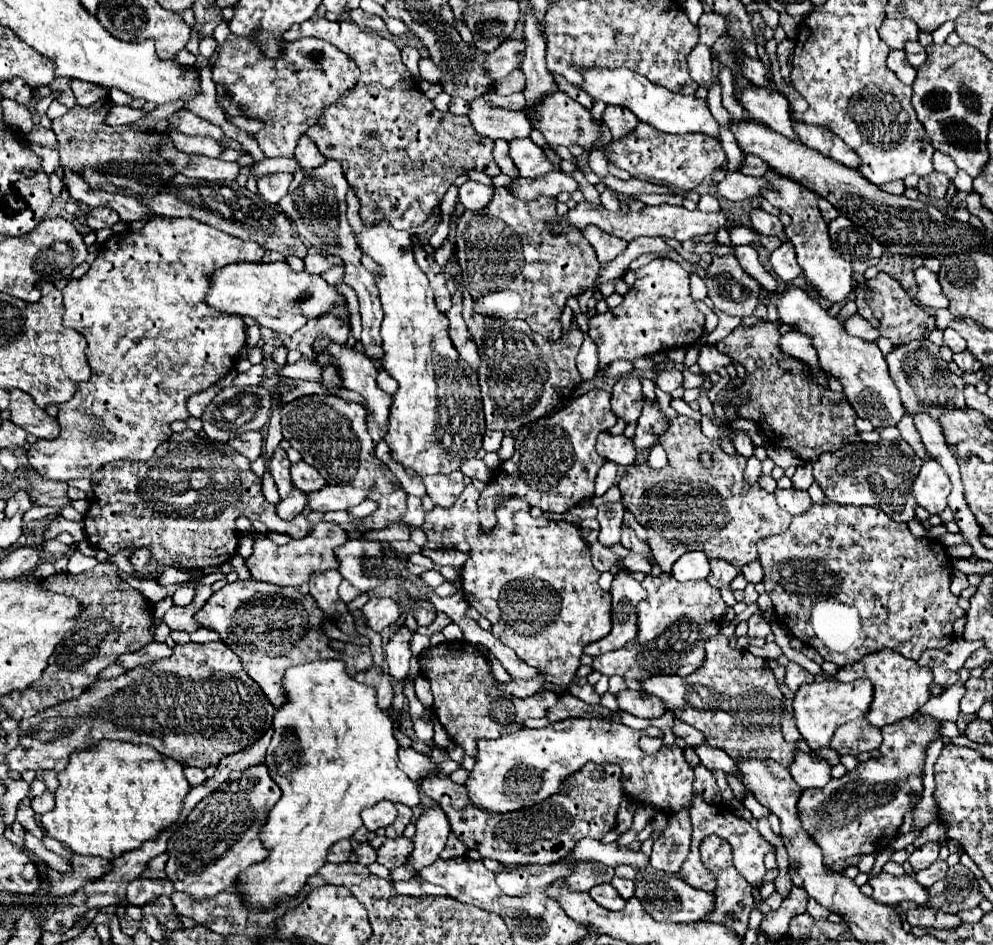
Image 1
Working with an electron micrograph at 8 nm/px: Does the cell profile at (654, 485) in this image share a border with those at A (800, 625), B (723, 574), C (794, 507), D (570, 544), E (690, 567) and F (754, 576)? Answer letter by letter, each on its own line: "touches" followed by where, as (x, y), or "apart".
A: touches (769, 535)
B: touches (726, 561)
C: touches (780, 506)
D: apart
E: touches (689, 551)
F: touches (746, 564)

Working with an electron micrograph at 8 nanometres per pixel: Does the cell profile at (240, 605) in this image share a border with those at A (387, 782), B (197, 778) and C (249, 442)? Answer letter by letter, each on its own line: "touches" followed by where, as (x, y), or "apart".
A: touches (305, 663)
B: apart
C: apart

